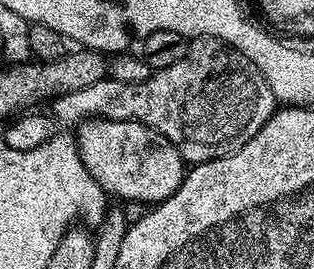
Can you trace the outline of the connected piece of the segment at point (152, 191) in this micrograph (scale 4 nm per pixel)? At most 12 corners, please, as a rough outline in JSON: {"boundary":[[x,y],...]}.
{"boundary":[[86,119],[75,138],[106,196],[156,205],[187,164],[139,121]]}

